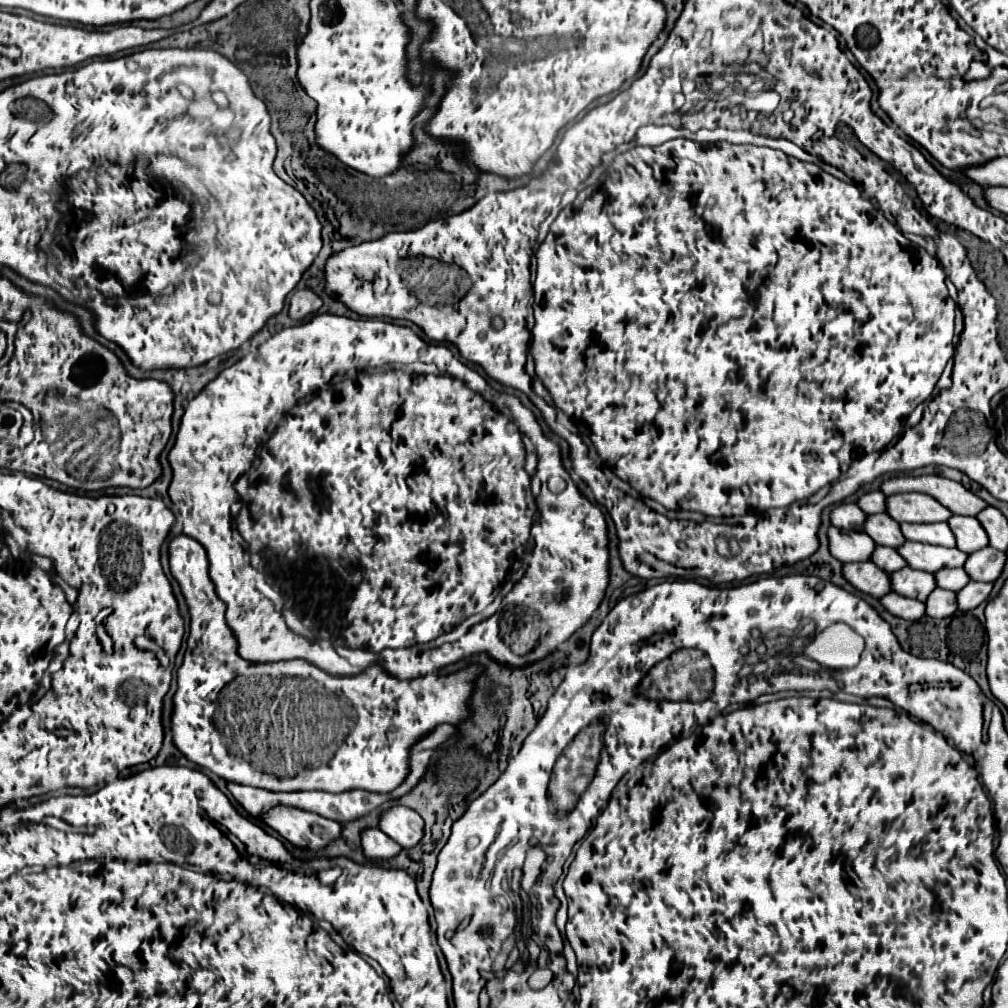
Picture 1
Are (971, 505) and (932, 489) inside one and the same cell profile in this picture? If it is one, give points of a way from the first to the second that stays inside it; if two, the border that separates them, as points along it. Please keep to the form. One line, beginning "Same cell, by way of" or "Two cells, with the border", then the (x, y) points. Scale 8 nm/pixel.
Same cell, by way of (951, 495)

